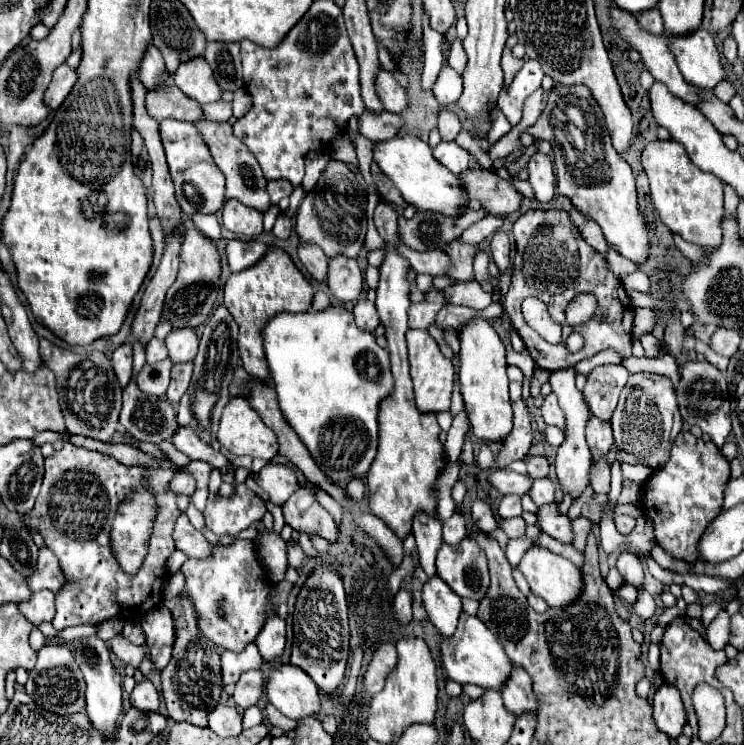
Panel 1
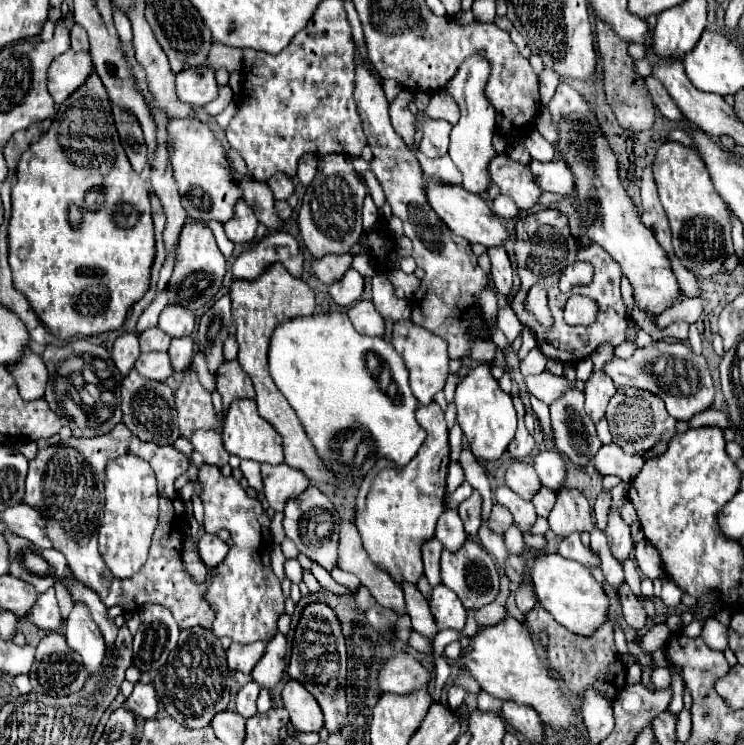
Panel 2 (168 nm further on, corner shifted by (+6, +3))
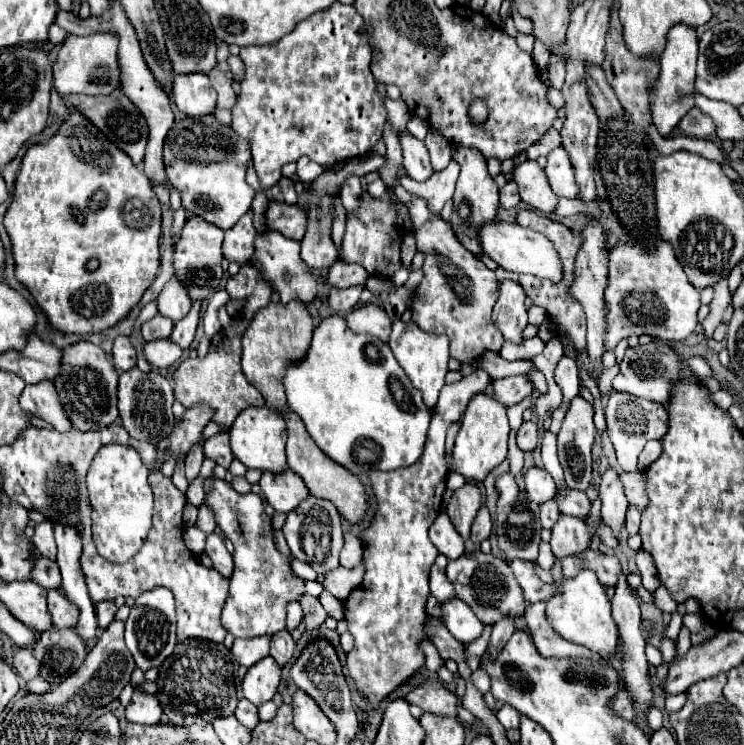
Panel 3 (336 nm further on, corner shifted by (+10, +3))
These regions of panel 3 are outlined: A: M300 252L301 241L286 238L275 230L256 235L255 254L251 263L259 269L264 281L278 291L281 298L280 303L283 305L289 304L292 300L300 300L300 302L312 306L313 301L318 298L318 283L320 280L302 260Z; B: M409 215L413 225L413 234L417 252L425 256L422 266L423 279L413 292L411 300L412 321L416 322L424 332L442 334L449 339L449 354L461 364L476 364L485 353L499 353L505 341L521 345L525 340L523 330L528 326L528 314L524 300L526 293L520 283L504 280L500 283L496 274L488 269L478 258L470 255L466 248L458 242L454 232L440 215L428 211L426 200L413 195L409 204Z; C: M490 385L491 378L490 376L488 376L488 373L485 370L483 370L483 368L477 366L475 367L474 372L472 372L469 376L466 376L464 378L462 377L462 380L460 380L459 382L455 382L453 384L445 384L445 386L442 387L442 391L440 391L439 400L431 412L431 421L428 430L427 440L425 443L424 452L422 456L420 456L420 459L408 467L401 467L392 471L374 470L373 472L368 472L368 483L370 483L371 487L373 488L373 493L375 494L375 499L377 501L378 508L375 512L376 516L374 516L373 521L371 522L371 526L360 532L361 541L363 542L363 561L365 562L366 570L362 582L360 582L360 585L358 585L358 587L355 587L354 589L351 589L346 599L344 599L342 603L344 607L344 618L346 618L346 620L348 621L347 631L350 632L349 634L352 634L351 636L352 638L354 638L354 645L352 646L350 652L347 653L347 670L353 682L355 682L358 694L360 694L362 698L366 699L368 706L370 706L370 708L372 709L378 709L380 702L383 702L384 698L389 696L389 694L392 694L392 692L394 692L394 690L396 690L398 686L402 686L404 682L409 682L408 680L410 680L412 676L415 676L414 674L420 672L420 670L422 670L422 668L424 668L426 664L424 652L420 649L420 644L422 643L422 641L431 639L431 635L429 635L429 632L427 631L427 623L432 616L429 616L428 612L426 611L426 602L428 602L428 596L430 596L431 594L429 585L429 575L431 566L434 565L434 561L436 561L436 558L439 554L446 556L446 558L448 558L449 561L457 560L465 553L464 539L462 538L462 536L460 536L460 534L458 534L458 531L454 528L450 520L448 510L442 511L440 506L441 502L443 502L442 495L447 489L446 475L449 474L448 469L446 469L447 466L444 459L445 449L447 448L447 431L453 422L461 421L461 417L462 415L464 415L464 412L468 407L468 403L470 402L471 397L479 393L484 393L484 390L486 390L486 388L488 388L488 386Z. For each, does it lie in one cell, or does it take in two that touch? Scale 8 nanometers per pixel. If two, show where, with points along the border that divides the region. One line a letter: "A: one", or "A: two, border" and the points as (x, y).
A: one
B: two, border (501, 283), (498, 286), (497, 300), (490, 314), (494, 325), (505, 340)
C: two, border (441, 510), (428, 531), (429, 540), (439, 553)

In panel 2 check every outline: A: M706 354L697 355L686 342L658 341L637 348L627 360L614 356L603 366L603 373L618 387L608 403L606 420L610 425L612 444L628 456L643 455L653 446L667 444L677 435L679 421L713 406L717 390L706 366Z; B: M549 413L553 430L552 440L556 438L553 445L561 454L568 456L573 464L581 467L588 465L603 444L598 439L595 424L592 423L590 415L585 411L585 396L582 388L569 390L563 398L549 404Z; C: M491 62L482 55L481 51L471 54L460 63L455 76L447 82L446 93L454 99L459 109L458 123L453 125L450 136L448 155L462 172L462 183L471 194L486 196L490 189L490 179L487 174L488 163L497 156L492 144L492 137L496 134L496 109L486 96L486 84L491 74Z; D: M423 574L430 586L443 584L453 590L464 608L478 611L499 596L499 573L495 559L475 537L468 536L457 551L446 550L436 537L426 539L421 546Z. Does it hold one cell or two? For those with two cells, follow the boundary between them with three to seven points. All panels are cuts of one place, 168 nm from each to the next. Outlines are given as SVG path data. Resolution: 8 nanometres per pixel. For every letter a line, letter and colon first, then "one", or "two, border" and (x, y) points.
A: two, border (618, 387), (630, 385), (648, 389), (655, 393), (662, 400), (665, 409), (679, 420)
B: one
C: one
D: two, border (444, 549), (440, 554), (438, 563), (441, 583)

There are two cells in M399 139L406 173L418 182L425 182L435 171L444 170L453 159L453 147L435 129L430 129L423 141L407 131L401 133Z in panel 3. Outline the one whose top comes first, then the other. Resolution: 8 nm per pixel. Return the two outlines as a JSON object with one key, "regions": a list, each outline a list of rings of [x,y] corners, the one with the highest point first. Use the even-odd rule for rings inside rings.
{"regions":[[[[430,129],[425,140],[423,140],[429,150],[429,158],[433,170],[441,171],[448,167],[448,163],[452,161],[452,149],[450,143],[442,134],[435,129]]],[[[404,131],[399,135],[403,151],[403,165],[407,175],[418,182],[425,182],[432,177],[435,170],[431,165],[429,150],[425,143],[409,132]]]]}

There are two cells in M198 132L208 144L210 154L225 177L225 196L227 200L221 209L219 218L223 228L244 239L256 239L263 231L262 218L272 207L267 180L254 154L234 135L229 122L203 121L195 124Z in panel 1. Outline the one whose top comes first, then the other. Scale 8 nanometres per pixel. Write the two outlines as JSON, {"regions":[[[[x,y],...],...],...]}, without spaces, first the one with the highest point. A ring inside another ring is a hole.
{"regions":[[[[206,118],[195,124],[195,126],[206,140],[214,162],[216,162],[218,169],[225,177],[225,196],[228,199],[237,199],[261,214],[266,213],[272,207],[267,192],[267,180],[264,178],[262,168],[260,168],[254,154],[234,135],[233,126],[229,122],[207,121]]],[[[237,199],[224,202],[219,218],[224,229],[244,239],[256,239],[263,231],[263,215]]]]}

